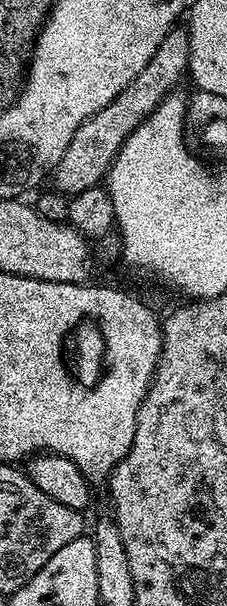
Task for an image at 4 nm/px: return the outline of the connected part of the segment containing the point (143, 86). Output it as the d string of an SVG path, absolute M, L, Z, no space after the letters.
M173 27L172 31L166 34L162 46L158 46L154 58L150 58L150 62L142 70L142 74L138 74L138 78L134 78L134 82L130 82L130 86L126 86L126 90L122 90L122 94L118 94L114 102L98 110L98 114L86 118L86 122L78 126L66 154L62 154L62 162L58 162L55 172L50 177L51 183L56 183L53 184L55 191L71 198L82 190L97 187L107 177L108 167L114 162L118 150L122 150L126 138L130 138L135 128L166 97L177 91L176 83L183 76L185 79L189 68L188 33L183 27Z

